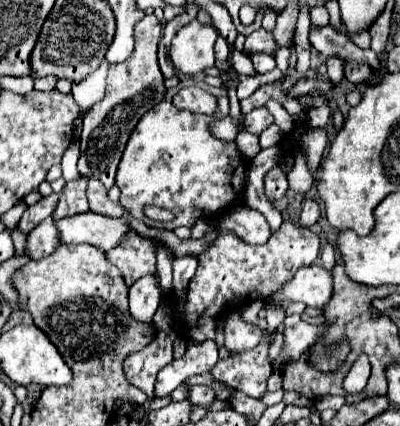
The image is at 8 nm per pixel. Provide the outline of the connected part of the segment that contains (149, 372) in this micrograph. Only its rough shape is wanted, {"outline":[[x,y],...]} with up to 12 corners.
{"outline":[[167,307],[157,309],[157,337],[131,353],[127,381],[153,397],[157,373],[173,361],[175,333]]}

